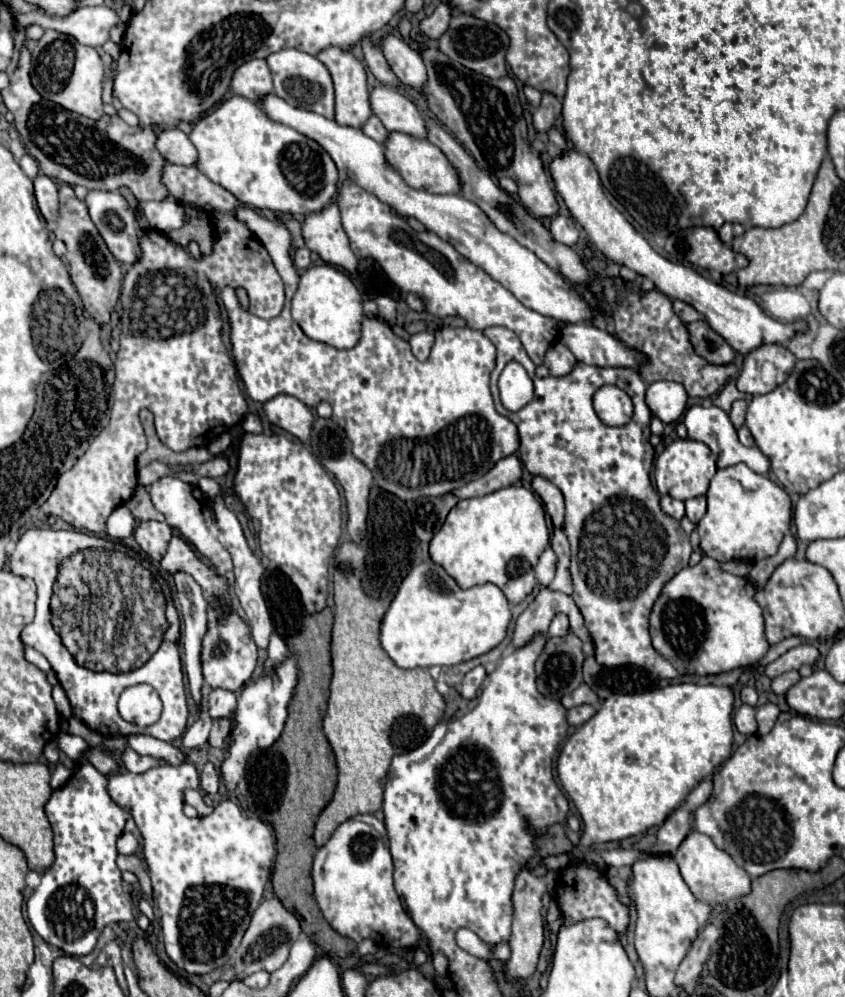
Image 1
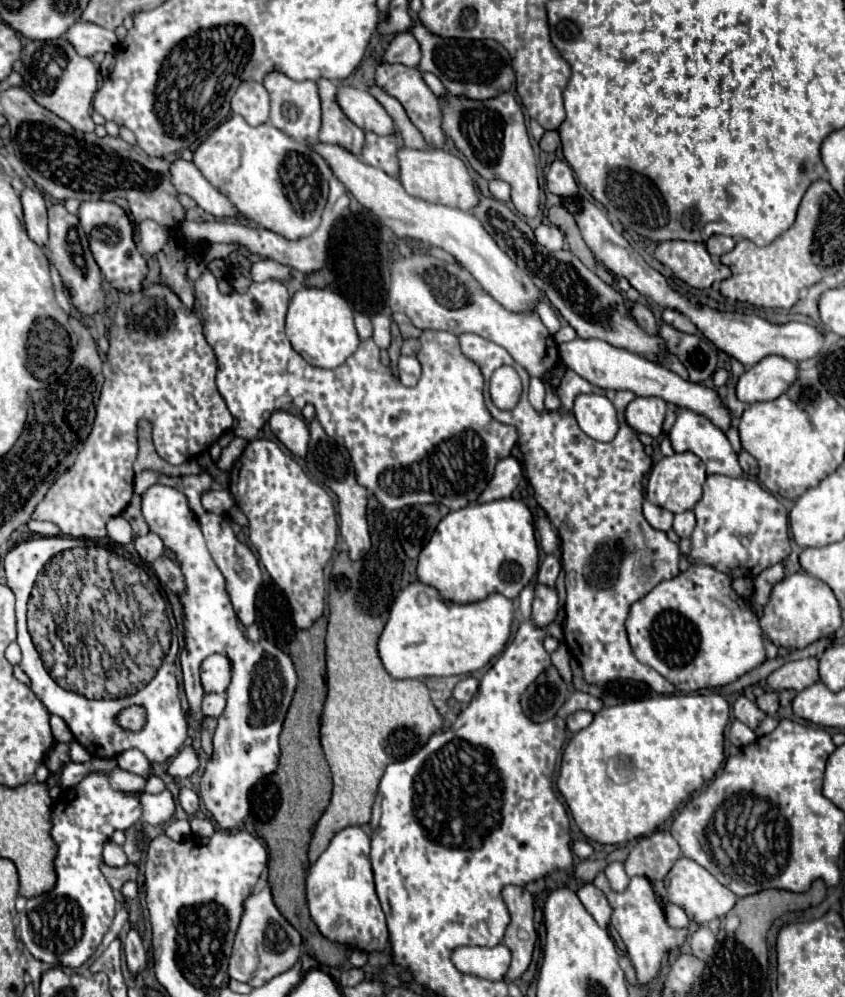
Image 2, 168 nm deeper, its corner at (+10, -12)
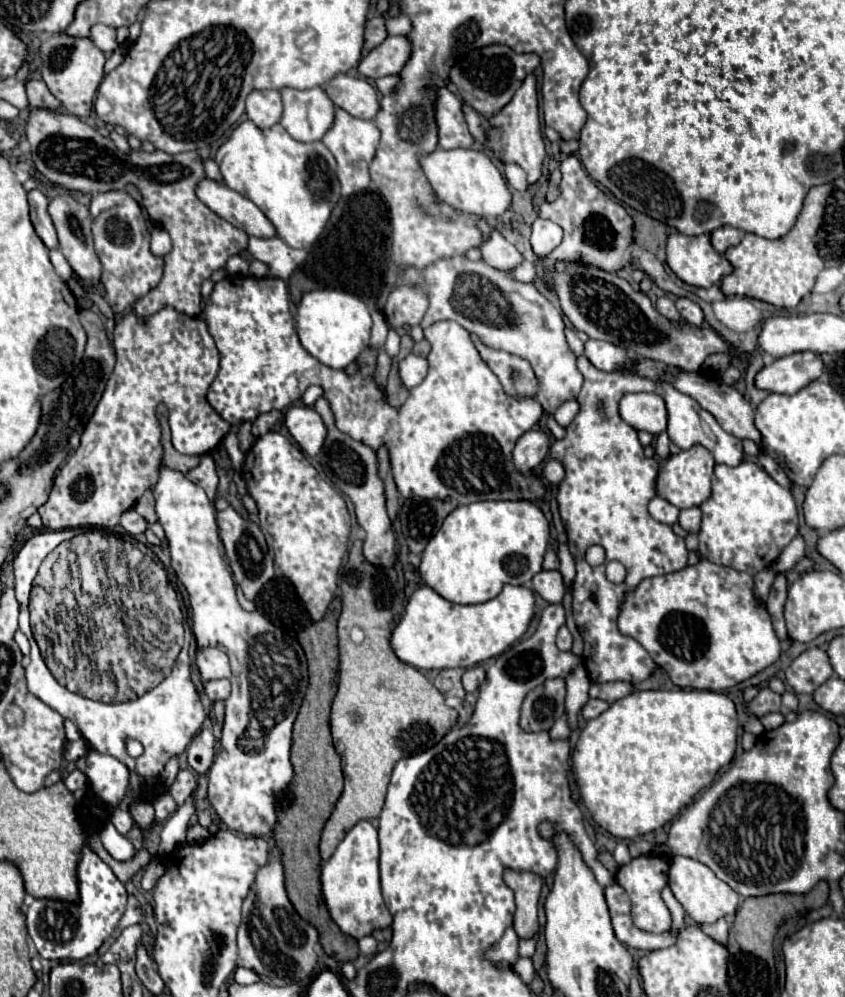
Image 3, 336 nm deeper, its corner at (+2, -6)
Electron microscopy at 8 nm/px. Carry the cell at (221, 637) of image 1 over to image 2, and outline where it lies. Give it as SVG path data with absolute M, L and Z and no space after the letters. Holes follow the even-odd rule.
M222 654L208 656L200 666L200 678L206 692L224 694L230 684L230 660Z

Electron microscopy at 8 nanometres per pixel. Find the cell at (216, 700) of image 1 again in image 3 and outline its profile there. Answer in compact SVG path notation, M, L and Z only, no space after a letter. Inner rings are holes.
M222 678L222 680L210 680L204 684L206 696L216 702L216 700L226 700L230 696L230 680Z

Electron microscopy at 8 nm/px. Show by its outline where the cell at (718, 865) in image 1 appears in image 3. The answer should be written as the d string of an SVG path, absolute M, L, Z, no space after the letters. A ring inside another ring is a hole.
M674 856L670 860L668 884L670 884L676 900L684 906L686 914L692 916L698 924L716 922L718 918L734 914L738 908L738 902L740 902L740 896L726 882L722 882L706 864L686 858L686 856Z

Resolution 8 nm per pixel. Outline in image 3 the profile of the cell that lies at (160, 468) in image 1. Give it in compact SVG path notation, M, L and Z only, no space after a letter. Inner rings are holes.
M204 454L200 456L200 464L190 470L186 474L188 480L192 480L194 484L198 484L210 498L210 502L214 502L214 496L216 496L216 490L218 490L218 474L216 474L216 464L212 460L212 456Z

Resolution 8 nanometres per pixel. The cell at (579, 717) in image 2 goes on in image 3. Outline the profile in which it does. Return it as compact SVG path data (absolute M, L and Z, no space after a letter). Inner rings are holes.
M588 700L586 706L582 708L582 716L584 720L592 720L592 718L598 718L610 704L608 702L602 702L602 700Z

